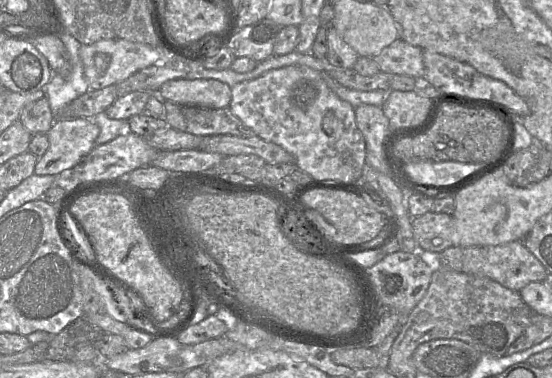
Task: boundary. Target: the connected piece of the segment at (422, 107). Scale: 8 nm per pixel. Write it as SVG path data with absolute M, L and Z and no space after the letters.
M413 90L389 91L382 109L388 118L392 134L422 127L426 122L430 103L430 98L419 96Z

